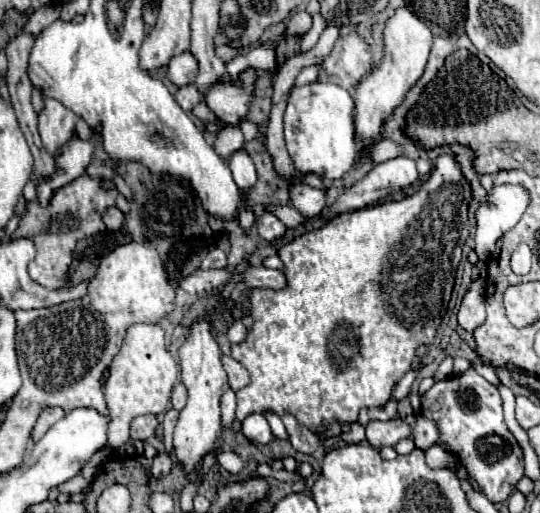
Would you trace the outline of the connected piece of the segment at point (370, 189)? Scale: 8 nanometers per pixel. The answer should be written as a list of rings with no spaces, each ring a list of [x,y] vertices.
[[[398,158],[398,160],[382,162],[376,168],[372,168],[358,184],[354,184],[342,196],[338,196],[338,200],[330,208],[324,208],[322,216],[332,218],[344,210],[370,206],[380,198],[388,196],[390,192],[402,190],[416,180],[418,180],[416,160]]]

